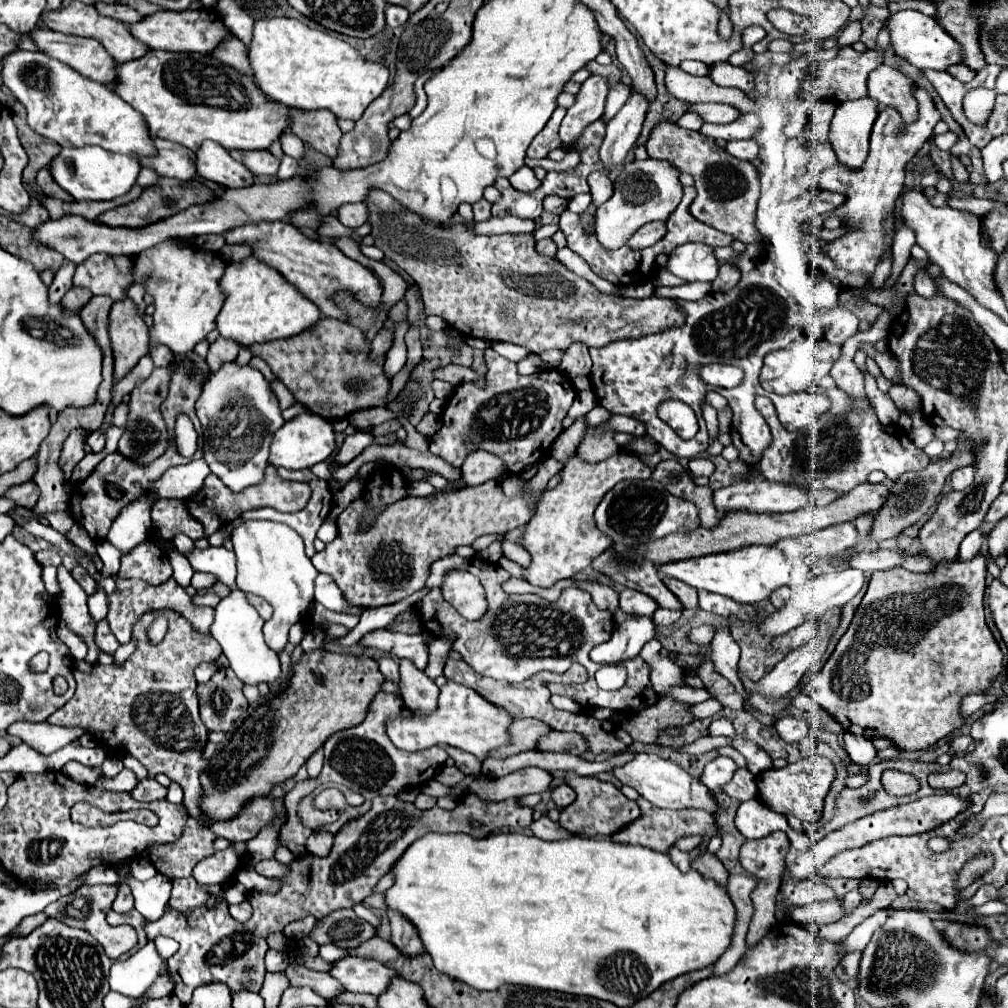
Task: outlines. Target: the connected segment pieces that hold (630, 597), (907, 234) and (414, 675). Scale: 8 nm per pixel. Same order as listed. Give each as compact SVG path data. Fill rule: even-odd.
M623 589L619 593L619 605L629 615L647 615L647 617L651 617L659 607L649 595L639 593L635 589Z
M905 223L899 225L899 229L895 233L895 241L893 241L893 271L891 271L891 277L887 281L887 287L893 285L893 281L899 275L899 271L903 271L903 267L911 259L909 249L913 245L915 245L915 231L911 231L911 227L907 227Z
M409 659L399 661L399 673L401 673L401 695L405 705L415 713L435 711L439 687Z

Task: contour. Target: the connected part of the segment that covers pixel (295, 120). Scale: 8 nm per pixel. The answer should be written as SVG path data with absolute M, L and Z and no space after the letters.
M291 109L291 131L323 155L335 159L341 129L331 111L299 111Z

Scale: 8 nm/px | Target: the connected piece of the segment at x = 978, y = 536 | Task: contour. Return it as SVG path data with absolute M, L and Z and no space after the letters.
M981 529L969 533L969 535L963 539L963 543L961 543L961 549L959 549L959 561L969 561L969 559L973 559L973 557L981 551L985 537L987 537L987 535L985 535Z

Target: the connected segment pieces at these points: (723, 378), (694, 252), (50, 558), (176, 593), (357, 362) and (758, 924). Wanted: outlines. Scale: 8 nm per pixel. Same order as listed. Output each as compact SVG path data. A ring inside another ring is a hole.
M709 365L701 369L701 377L713 387L737 387L743 381L743 369L735 365Z
M685 243L671 251L665 269L685 281L713 281L715 275L719 275L719 261L713 255L713 247L705 243Z
M55 549L39 551L39 553L35 553L35 557L37 557L37 561L39 561L41 565L55 565L55 567L61 565L61 555L59 555Z
M117 577L115 579L115 593L107 595L107 607L109 607L109 613L107 613L109 627L111 627L111 633L117 637L119 643L129 643L131 641L133 623L149 609L165 609L165 607L175 609L201 633L209 633L209 627L211 627L211 621L213 621L213 609L195 605L191 601L191 595L187 595L185 589L175 583L175 579L169 579L167 583L153 587L149 583L143 583L141 579L119 579Z
M323 317L309 331L281 341L255 343L251 351L255 357L267 361L275 377L287 385L297 403L331 423L347 419L361 409L387 405L391 379L383 371L385 355L371 359L371 345L365 333L347 323Z
M773 832L767 837L763 837L763 839L757 839L757 841L751 839L741 847L739 861L741 861L743 869L757 879L757 887L751 893L755 913L753 913L753 919L751 919L751 925L749 925L749 931L747 931L746 935L747 951L751 947L755 947L765 937L765 933L777 923L777 919L775 919L775 903L777 903L782 876L785 872L785 859L789 848L789 840L786 834L782 832Z

